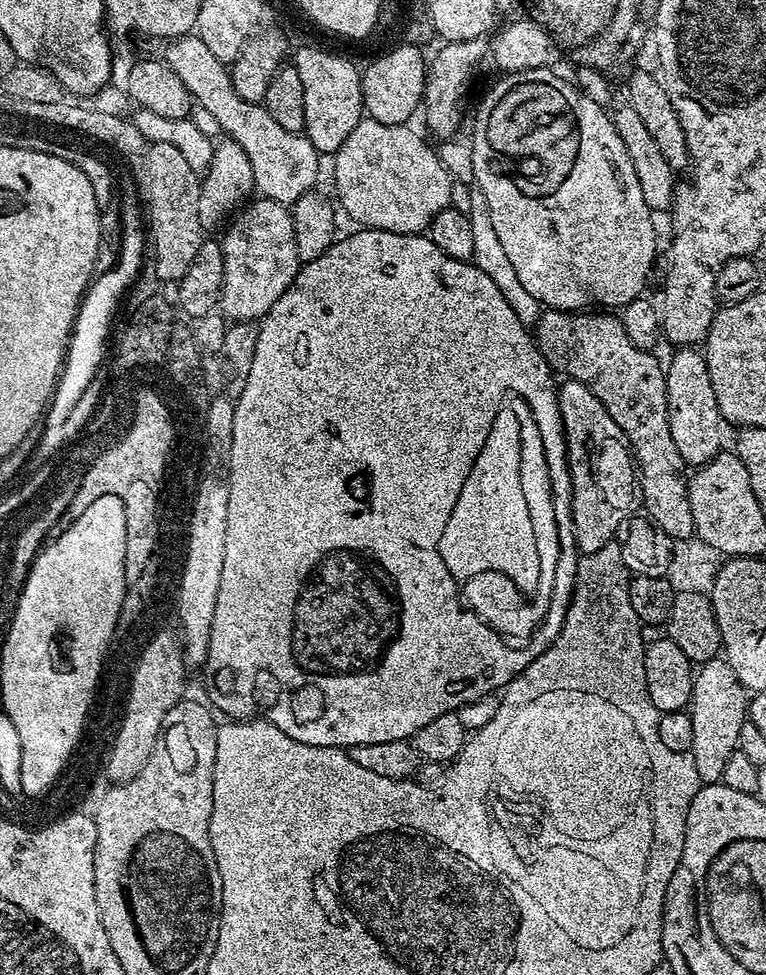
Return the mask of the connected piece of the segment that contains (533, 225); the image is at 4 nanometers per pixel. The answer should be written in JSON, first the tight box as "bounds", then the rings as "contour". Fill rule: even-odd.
{"bounds":[470,68,658,312],"contour":[[[531,68],[530,70],[522,70],[521,72],[509,72],[499,77],[501,80],[489,90],[484,96],[484,101],[480,104],[480,109],[476,112],[476,125],[472,128],[472,136],[470,135],[470,143],[472,146],[472,157],[474,158],[474,184],[482,190],[483,197],[486,198],[486,203],[489,207],[490,221],[494,224],[494,231],[498,234],[498,239],[502,242],[503,251],[510,258],[510,263],[514,266],[514,271],[518,276],[518,282],[522,282],[523,289],[527,293],[532,294],[537,301],[548,310],[555,310],[558,312],[575,312],[577,310],[588,310],[593,306],[603,306],[608,310],[619,310],[624,307],[625,304],[629,304],[630,301],[637,299],[641,295],[640,292],[644,288],[644,283],[648,280],[648,275],[654,272],[654,265],[658,257],[658,251],[656,251],[656,228],[652,225],[652,218],[654,218],[654,212],[648,208],[646,201],[642,198],[641,187],[638,184],[637,175],[634,174],[634,167],[631,165],[630,156],[626,152],[626,146],[622,142],[622,138],[615,130],[615,126],[612,124],[612,117],[601,105],[595,104],[592,99],[586,94],[582,94],[575,83],[563,80],[562,77],[556,73],[556,70],[552,68]]]}

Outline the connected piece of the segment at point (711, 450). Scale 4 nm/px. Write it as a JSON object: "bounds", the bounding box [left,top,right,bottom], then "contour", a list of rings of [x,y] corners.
{"bounds":[664,346,722,466],"contour":[[[680,346],[673,352],[676,353],[672,361],[667,361],[664,374],[670,434],[674,437],[674,446],[678,446],[678,454],[682,454],[685,465],[699,466],[710,462],[722,451],[718,398],[714,398],[714,386],[710,386],[710,370],[704,361],[703,351],[692,346]]]}

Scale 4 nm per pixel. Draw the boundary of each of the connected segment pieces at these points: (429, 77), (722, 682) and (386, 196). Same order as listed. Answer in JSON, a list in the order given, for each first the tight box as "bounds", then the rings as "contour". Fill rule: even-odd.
[{"bounds":[422,39,486,142],"contour":[[[483,39],[478,40],[463,40],[457,44],[451,42],[445,43],[443,45],[444,49],[437,54],[436,57],[431,57],[430,63],[426,68],[426,79],[424,82],[424,99],[422,101],[422,116],[424,112],[424,124],[437,136],[437,141],[443,142],[445,140],[451,140],[457,135],[456,132],[460,128],[460,107],[464,104],[464,95],[468,92],[468,87],[472,84],[472,75],[476,72],[476,63],[480,59],[485,59],[486,48],[484,52]]]},{"bounds":[687,658,750,785],"contour":[[[723,658],[708,660],[695,669],[692,678],[692,701],[687,706],[687,713],[693,722],[693,744],[690,749],[694,766],[698,766],[698,778],[701,785],[719,784],[730,754],[738,751],[738,734],[749,719],[748,705],[750,693],[743,682],[734,674],[728,661]]]},{"bounds":[332,118,453,234],"contour":[[[365,118],[354,126],[350,138],[334,154],[332,180],[336,183],[338,208],[353,220],[353,225],[378,230],[390,230],[394,234],[423,233],[434,217],[453,203],[452,176],[442,166],[439,151],[431,148],[408,124],[383,124],[371,118]]]}]

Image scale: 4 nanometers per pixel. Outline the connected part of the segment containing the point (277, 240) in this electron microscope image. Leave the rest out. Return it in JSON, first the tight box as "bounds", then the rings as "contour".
{"bounds":[218,198,302,322],"contour":[[[256,198],[246,208],[223,229],[220,240],[224,273],[218,312],[228,322],[259,321],[294,282],[302,263],[298,246],[294,246],[294,222],[289,205]]]}

